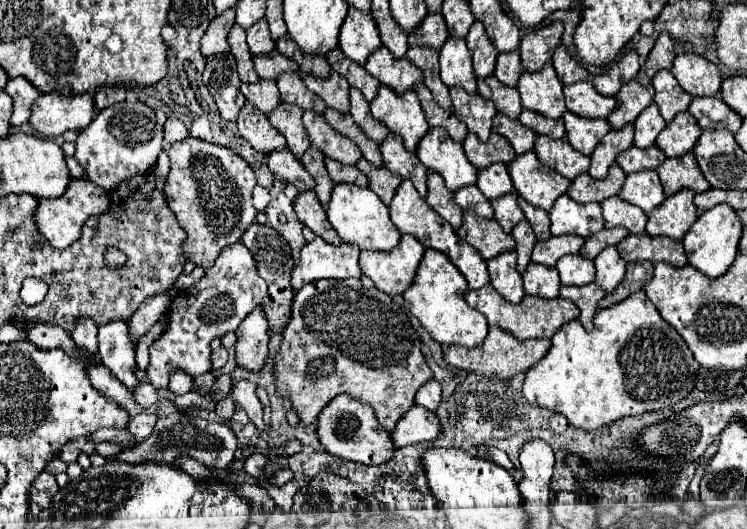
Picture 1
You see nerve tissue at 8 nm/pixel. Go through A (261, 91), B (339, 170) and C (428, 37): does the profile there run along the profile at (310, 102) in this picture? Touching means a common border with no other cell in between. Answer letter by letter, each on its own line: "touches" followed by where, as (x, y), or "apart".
A: touches (278, 90)
B: apart
C: apart

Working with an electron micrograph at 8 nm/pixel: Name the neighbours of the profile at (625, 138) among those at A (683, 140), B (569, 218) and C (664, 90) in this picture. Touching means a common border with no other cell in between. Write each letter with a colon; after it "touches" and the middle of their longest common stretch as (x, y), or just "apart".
A: apart
B: apart
C: apart

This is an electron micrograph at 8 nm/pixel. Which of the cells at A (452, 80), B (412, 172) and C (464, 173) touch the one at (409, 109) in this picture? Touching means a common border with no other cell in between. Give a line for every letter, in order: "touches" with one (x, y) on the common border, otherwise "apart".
A: apart
B: touches (402, 141)
C: touches (420, 139)

